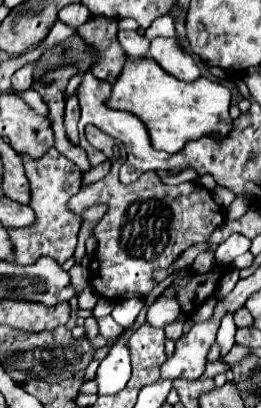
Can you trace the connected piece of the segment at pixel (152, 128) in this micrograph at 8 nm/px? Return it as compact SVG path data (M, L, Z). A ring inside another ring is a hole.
M132 57L126 59L120 77L112 85L108 107L134 113L146 125L152 147L168 153L180 151L188 139L200 139L210 133L224 137L232 127L232 119L228 115L228 87L206 77L198 77L190 83L176 81L176 77L164 73L164 69L160 69L160 65L156 65L150 57L140 57L140 61Z

